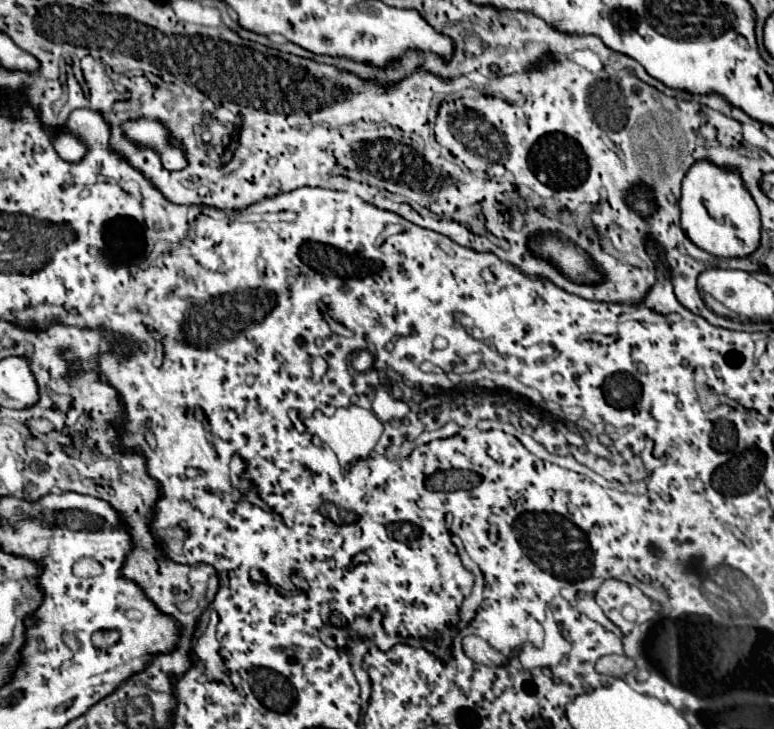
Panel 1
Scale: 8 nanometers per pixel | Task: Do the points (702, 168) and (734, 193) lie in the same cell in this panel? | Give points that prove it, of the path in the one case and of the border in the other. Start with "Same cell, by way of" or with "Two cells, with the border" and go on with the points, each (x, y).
Same cell, by way of (719, 180)

